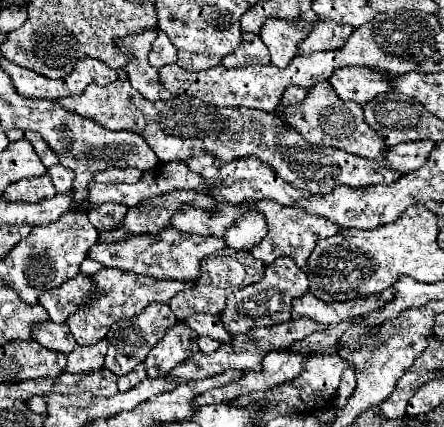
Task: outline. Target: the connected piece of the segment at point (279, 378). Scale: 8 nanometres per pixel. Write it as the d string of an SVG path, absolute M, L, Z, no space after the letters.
M290 349L272 351L262 359L264 369L260 373L246 371L246 375L240 381L230 383L222 389L220 387L210 389L204 395L198 395L196 405L202 407L202 405L214 405L214 403L228 403L242 395L248 395L260 389L272 389L278 383L286 383L304 371L304 359L308 359L310 355L312 351L308 351L306 355L294 355Z

